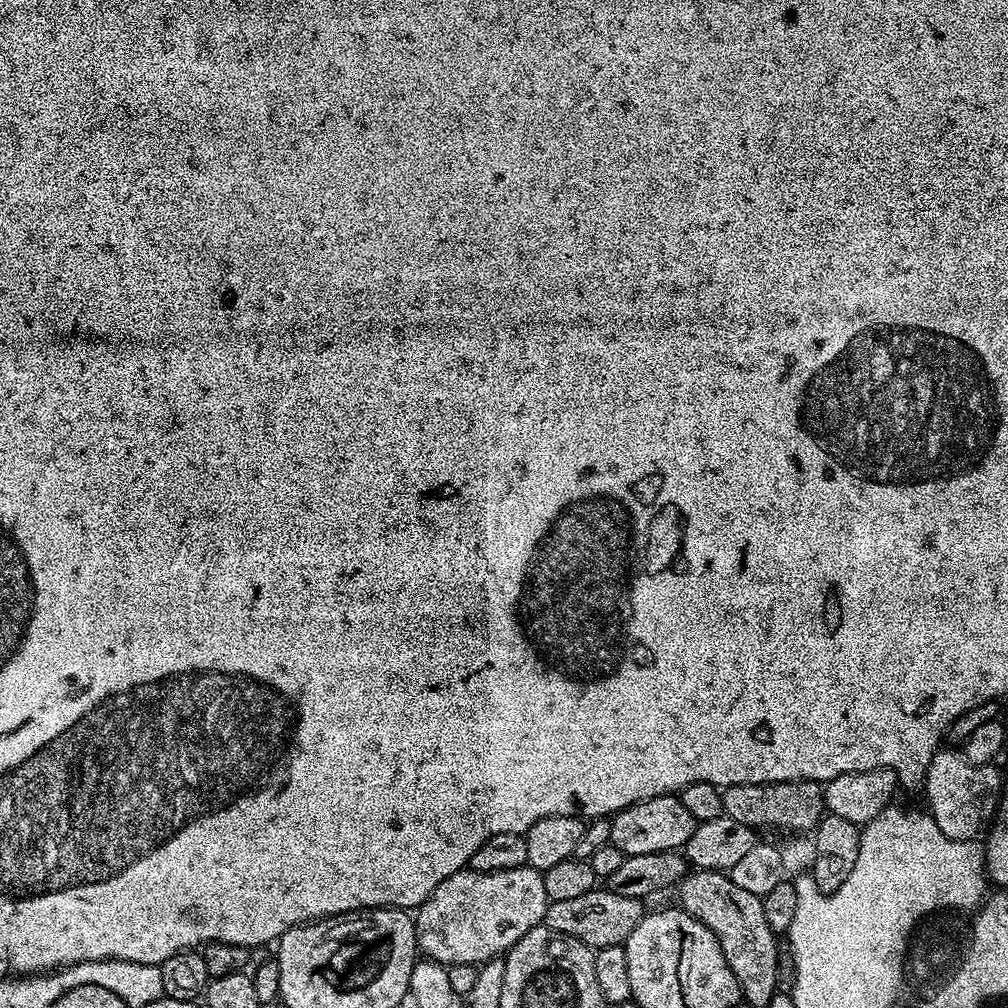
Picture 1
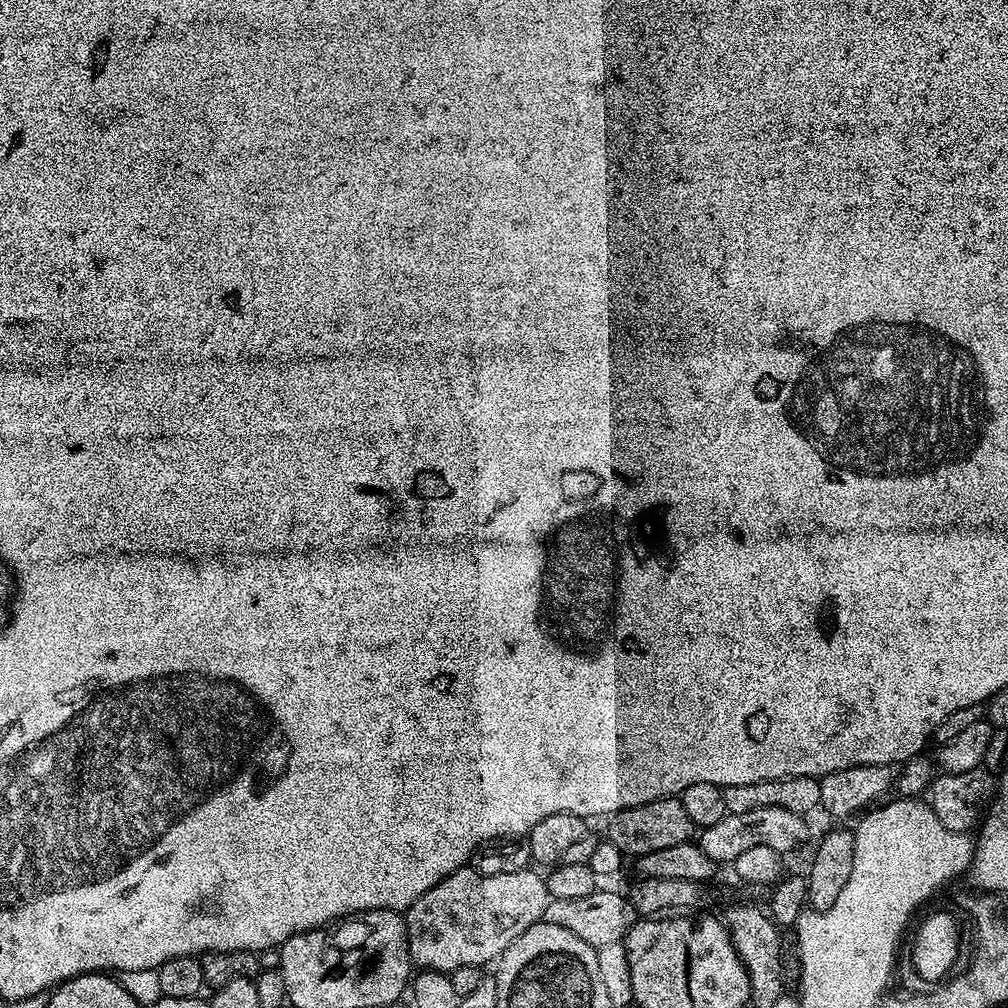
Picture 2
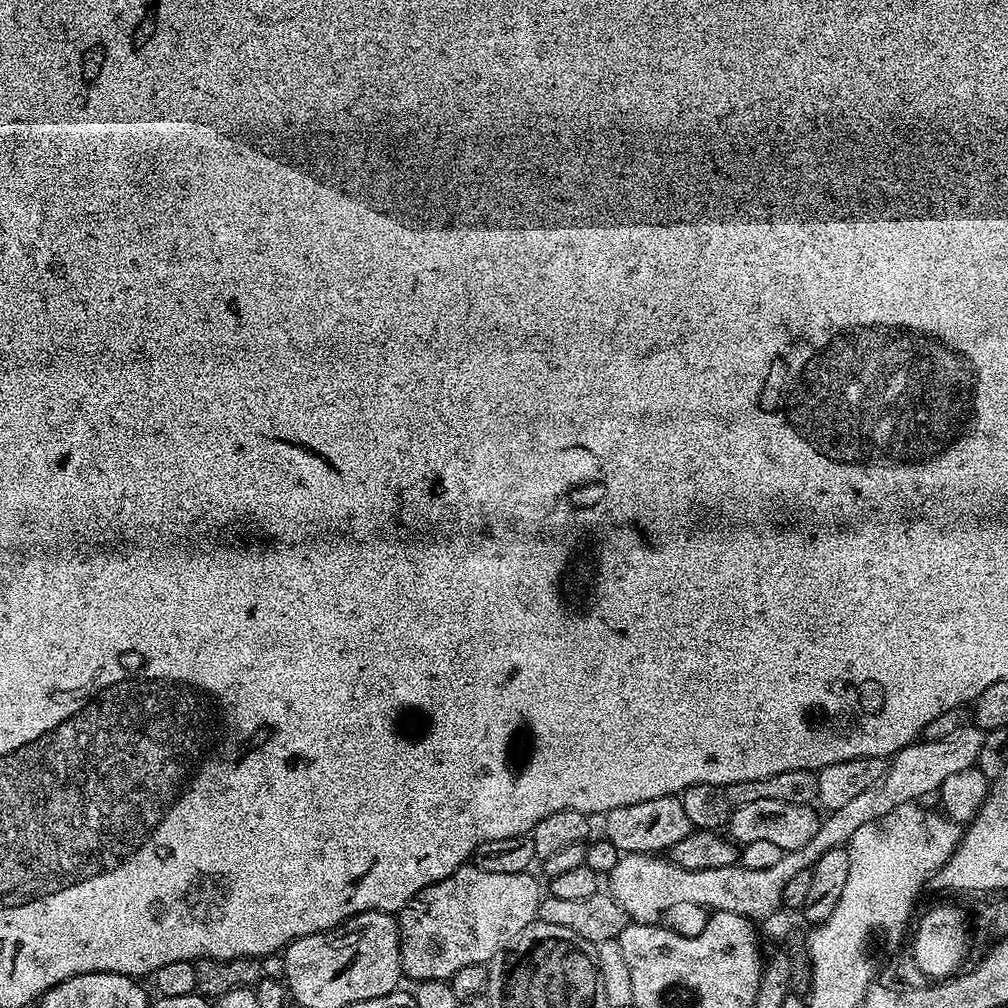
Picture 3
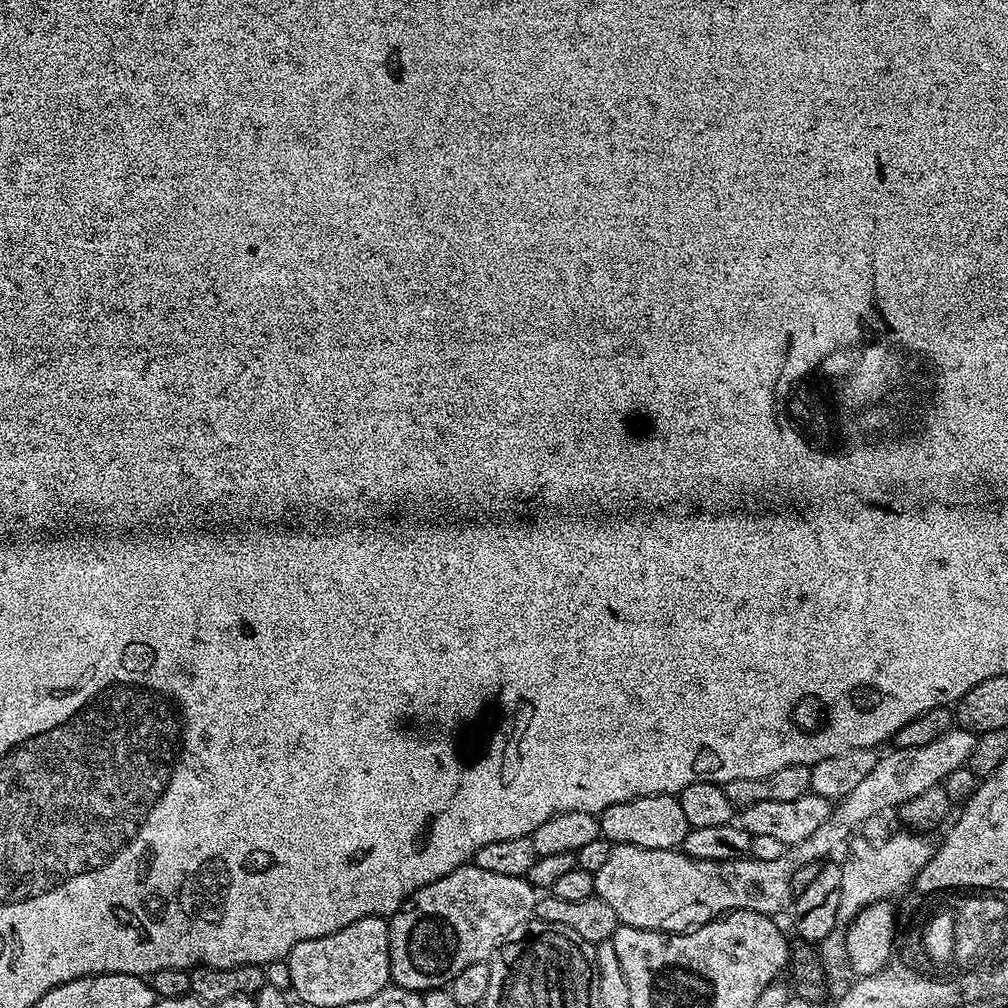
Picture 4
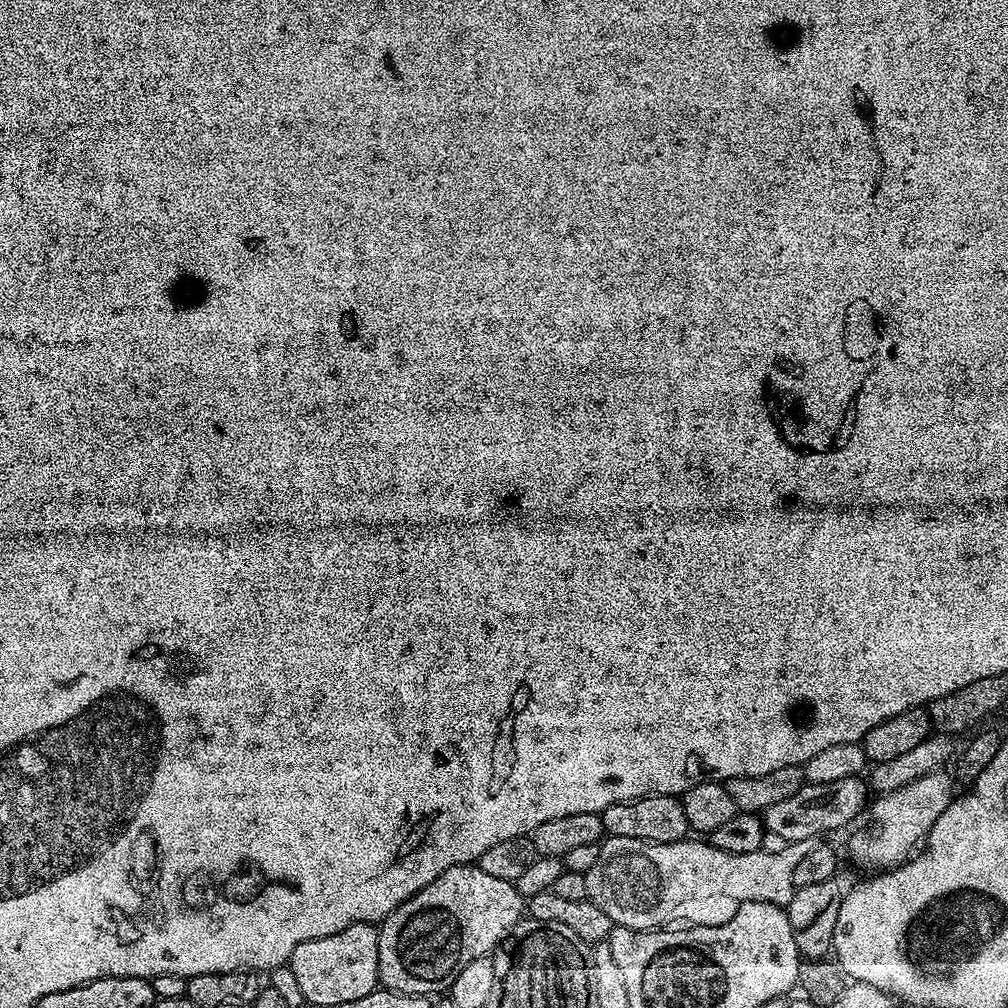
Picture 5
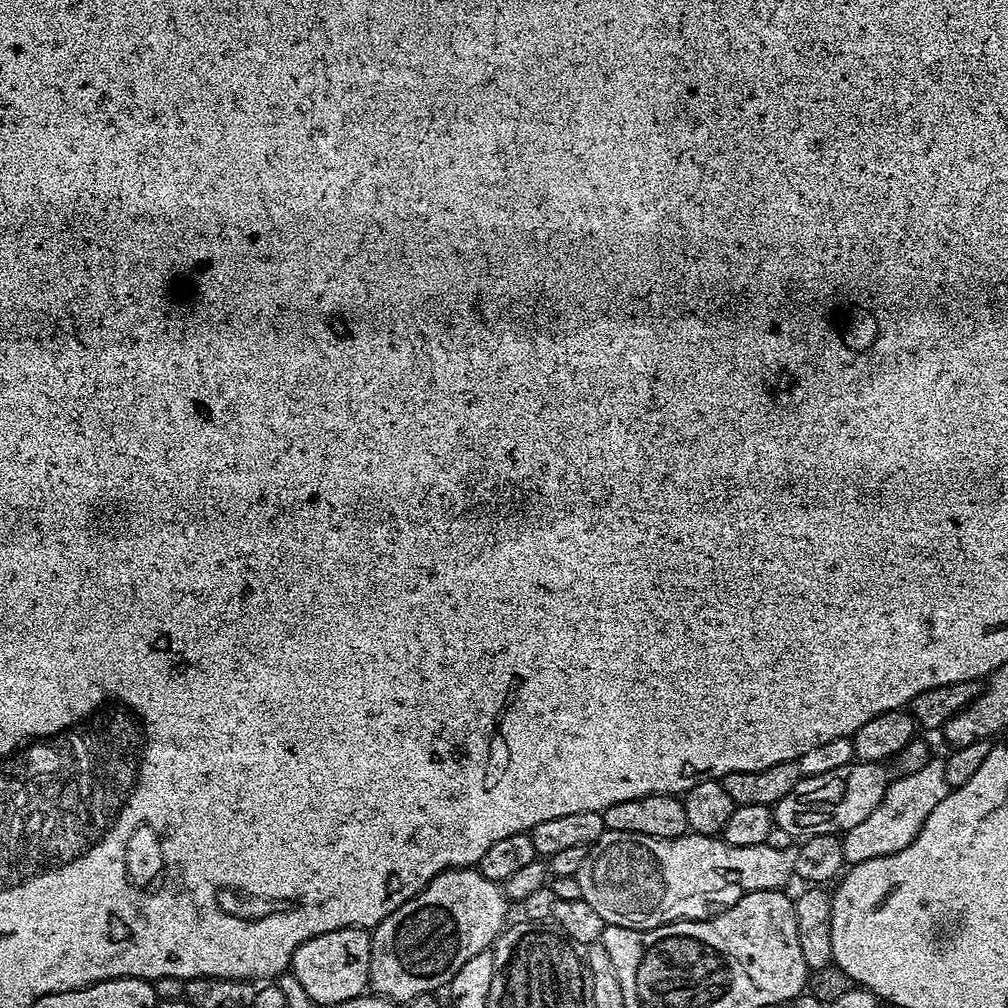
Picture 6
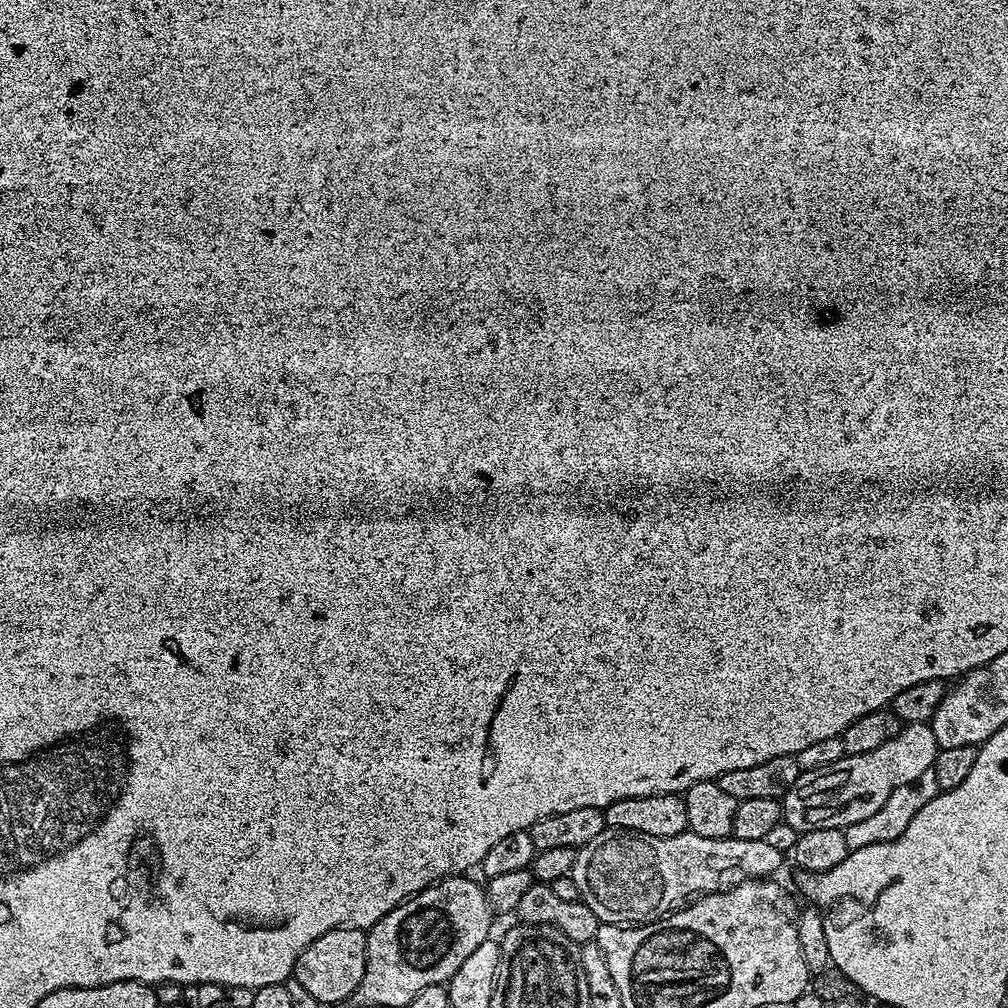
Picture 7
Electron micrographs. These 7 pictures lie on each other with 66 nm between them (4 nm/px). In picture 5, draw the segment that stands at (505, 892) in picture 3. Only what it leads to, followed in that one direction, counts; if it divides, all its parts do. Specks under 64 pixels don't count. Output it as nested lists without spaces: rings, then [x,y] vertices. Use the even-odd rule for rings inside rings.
[[[459,864],[450,870],[446,870],[438,878],[434,878],[434,882],[430,882],[430,886],[426,886],[422,890],[418,890],[418,894],[414,894],[406,902],[402,902],[394,911],[378,924],[378,974],[380,975],[380,984],[389,992],[401,992],[403,996],[428,996],[432,992],[440,992],[451,989],[454,978],[458,978],[458,974],[462,974],[462,970],[466,966],[470,966],[470,962],[474,962],[474,958],[482,958],[489,955],[495,949],[496,945],[511,932],[515,924],[519,924],[526,912],[526,900],[515,883],[502,878],[494,878],[490,874],[485,874],[476,864]]]

